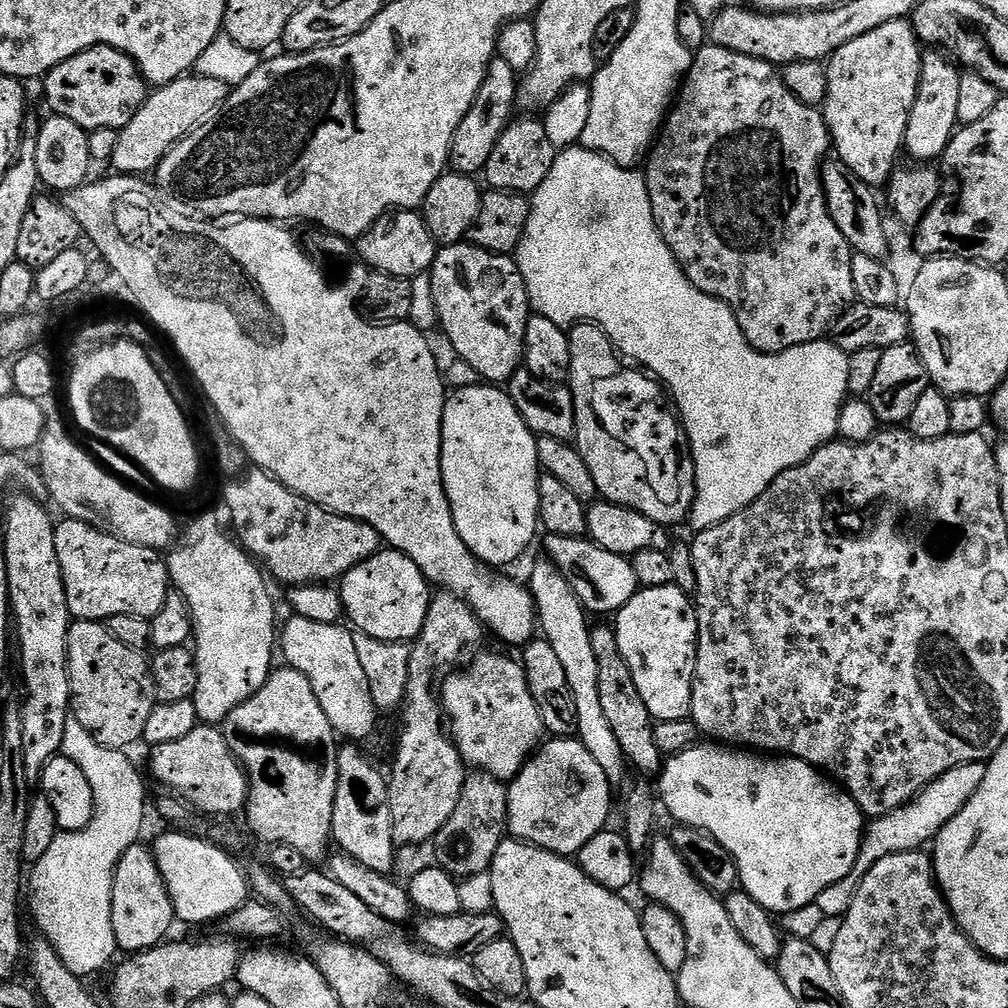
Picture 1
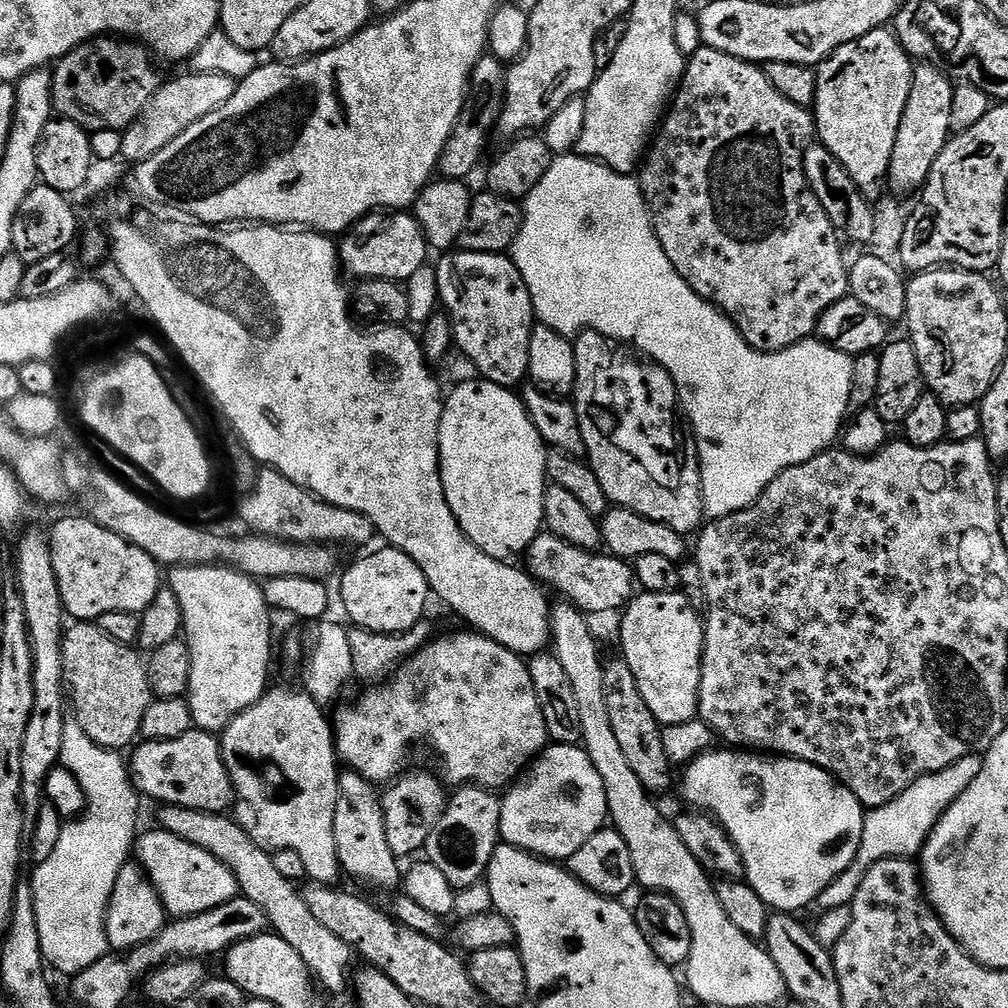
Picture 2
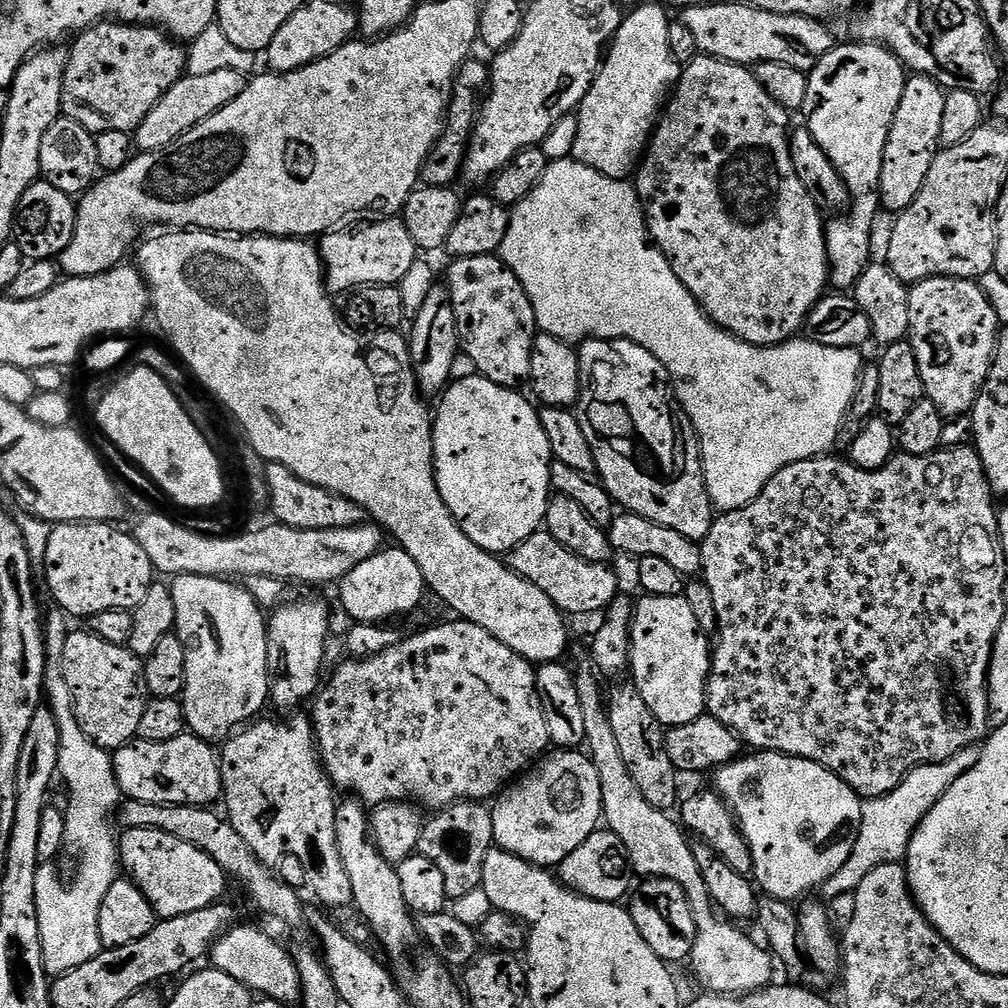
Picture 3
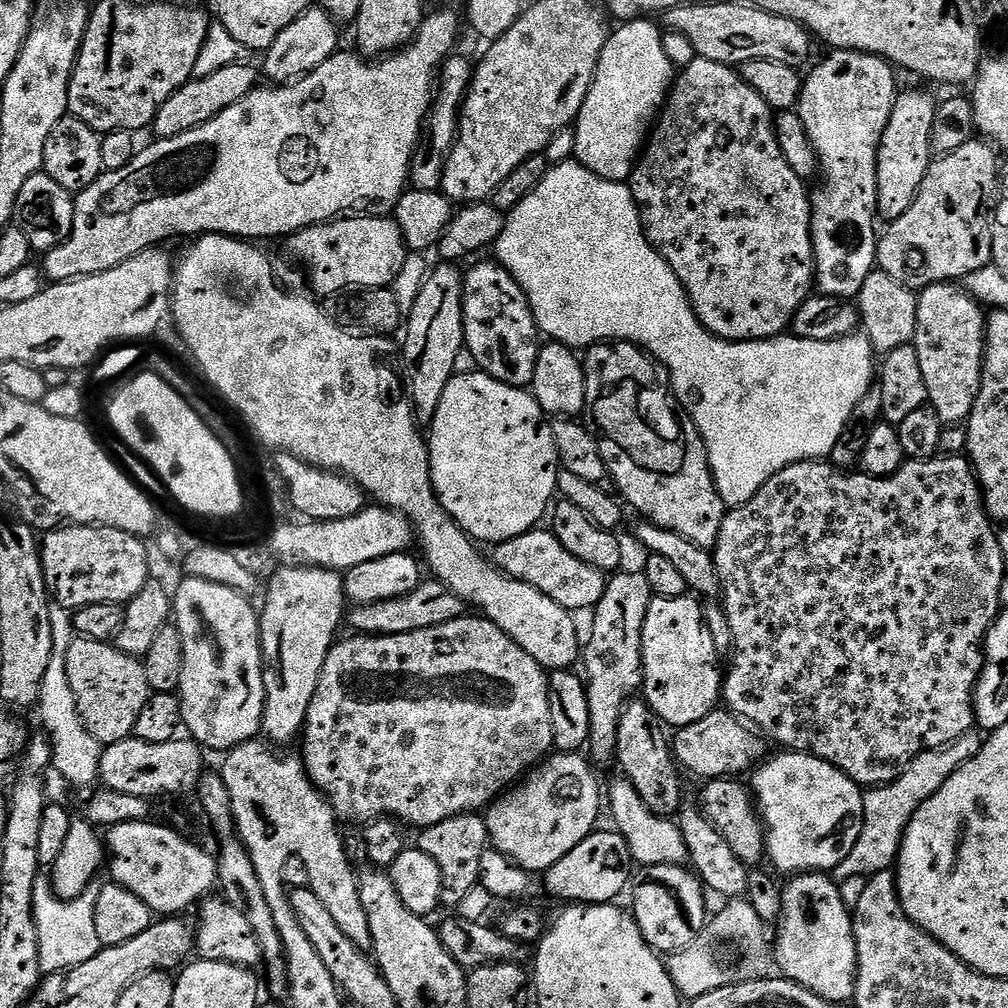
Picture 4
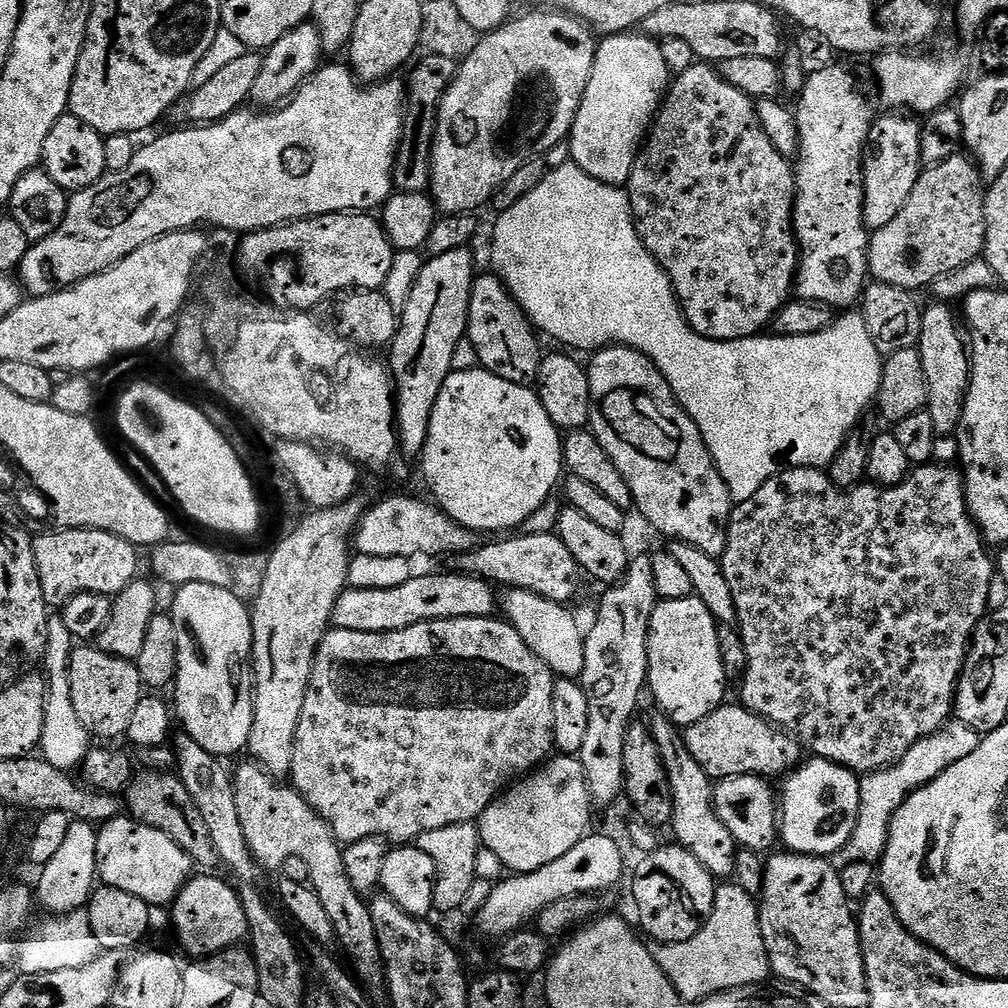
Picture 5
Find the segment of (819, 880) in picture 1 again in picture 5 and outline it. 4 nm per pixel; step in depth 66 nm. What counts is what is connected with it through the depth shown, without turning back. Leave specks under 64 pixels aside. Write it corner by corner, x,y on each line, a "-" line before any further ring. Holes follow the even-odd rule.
808,758
787,773
782,783
784,789
781,787
778,792
778,836
787,851
831,858
835,852
842,850
842,846
846,846
846,842
850,842
858,822
860,805
860,776
857,773
829,760

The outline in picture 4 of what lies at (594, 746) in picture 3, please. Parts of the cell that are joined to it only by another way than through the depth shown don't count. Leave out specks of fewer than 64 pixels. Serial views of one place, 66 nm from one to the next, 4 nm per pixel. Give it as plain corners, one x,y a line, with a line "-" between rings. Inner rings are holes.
617,778
612,785
606,788
606,808
612,811
612,820
615,831
630,846
630,854
637,865
649,864
684,864
688,858
686,842
680,833
680,825
675,819
659,816
638,798
638,790
628,780

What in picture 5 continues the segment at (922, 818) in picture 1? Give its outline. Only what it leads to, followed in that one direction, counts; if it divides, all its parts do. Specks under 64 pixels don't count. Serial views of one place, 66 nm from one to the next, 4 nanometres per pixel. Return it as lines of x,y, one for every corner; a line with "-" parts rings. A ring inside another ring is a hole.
949,722
934,734
914,742
910,750
897,764
883,768
880,772
870,772
860,776
860,805
858,806
858,822
854,826
854,834
842,850
838,850
830,858
832,865
838,870
852,868
855,864
872,864
883,857
888,845
888,831
892,825
892,815
900,809
902,802
912,792
917,792
922,785
936,780
954,762
962,762
966,754
974,754
978,750
982,736
970,726
959,722

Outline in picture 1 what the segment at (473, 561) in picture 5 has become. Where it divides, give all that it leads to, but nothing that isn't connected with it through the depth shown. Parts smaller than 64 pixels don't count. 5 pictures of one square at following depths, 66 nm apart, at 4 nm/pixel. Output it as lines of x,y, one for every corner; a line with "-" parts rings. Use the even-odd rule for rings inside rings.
548,536
545,541
547,559
568,579
574,594
578,594
589,613
615,614
640,591
640,583
634,575
634,566
629,557
610,554
610,550
602,550
602,546
578,536

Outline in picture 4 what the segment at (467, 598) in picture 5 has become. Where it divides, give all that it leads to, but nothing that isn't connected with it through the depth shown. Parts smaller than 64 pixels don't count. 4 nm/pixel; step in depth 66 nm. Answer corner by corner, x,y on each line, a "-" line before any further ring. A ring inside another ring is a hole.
428,578
402,598
390,598
386,602
355,605
347,613
346,620
347,623
352,623
351,631
353,633
365,636
393,636
394,634
410,634
414,630
442,626
446,622
465,615
465,612
466,604
462,597
449,590
441,580

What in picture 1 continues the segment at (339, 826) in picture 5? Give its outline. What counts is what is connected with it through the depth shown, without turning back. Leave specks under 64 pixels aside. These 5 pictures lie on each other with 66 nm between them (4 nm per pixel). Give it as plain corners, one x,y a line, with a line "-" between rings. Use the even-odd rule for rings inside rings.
484,652
474,660
463,670
453,671
443,681
442,711
465,765
511,782
545,739
542,714
534,702
534,694
530,694
524,665
519,659

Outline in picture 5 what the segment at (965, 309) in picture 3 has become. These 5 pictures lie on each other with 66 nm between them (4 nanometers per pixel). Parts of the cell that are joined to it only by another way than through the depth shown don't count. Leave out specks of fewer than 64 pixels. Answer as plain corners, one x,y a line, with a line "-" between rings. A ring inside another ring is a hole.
932,302
929,308
925,307
923,309
922,315
920,317
920,339
918,341
918,347
920,349
920,357
922,358
922,370
926,374
926,390
928,391
928,406
926,411
930,414
930,418
934,422
934,430
937,436
950,436
955,433
956,428
960,424
960,419
962,418
962,410
964,409
964,403
966,402
966,394
968,393
968,383
972,377
972,362
970,359
970,348
966,343
965,333
962,331
960,333
960,328
956,325
956,316
951,312
949,305
944,302

